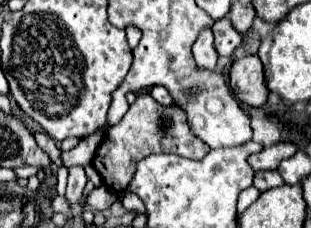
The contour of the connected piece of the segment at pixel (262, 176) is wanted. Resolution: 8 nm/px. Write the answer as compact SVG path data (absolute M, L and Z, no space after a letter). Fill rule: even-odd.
M260 170L254 174L254 186L260 190L260 192L266 192L270 188L276 188L276 186L282 186L284 180L280 176L278 170Z

